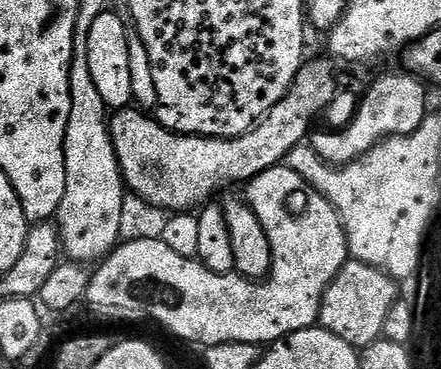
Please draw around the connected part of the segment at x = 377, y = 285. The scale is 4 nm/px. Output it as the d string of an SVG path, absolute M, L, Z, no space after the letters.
M351 259L340 269L339 275L325 293L318 326L341 337L341 341L356 349L366 349L378 343L383 333L385 316L401 295L401 291L395 287L398 287L396 280L390 275Z

